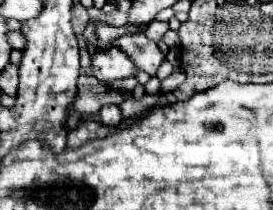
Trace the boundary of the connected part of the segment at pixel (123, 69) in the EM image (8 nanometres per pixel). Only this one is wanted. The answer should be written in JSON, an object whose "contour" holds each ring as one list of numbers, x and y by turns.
{"contour":[[119,48,97,52,95,58,91,60,91,68,93,68,93,76,99,78,101,82,129,78,129,76,135,76,137,72,137,66,133,64,133,60,127,54,123,54]]}

